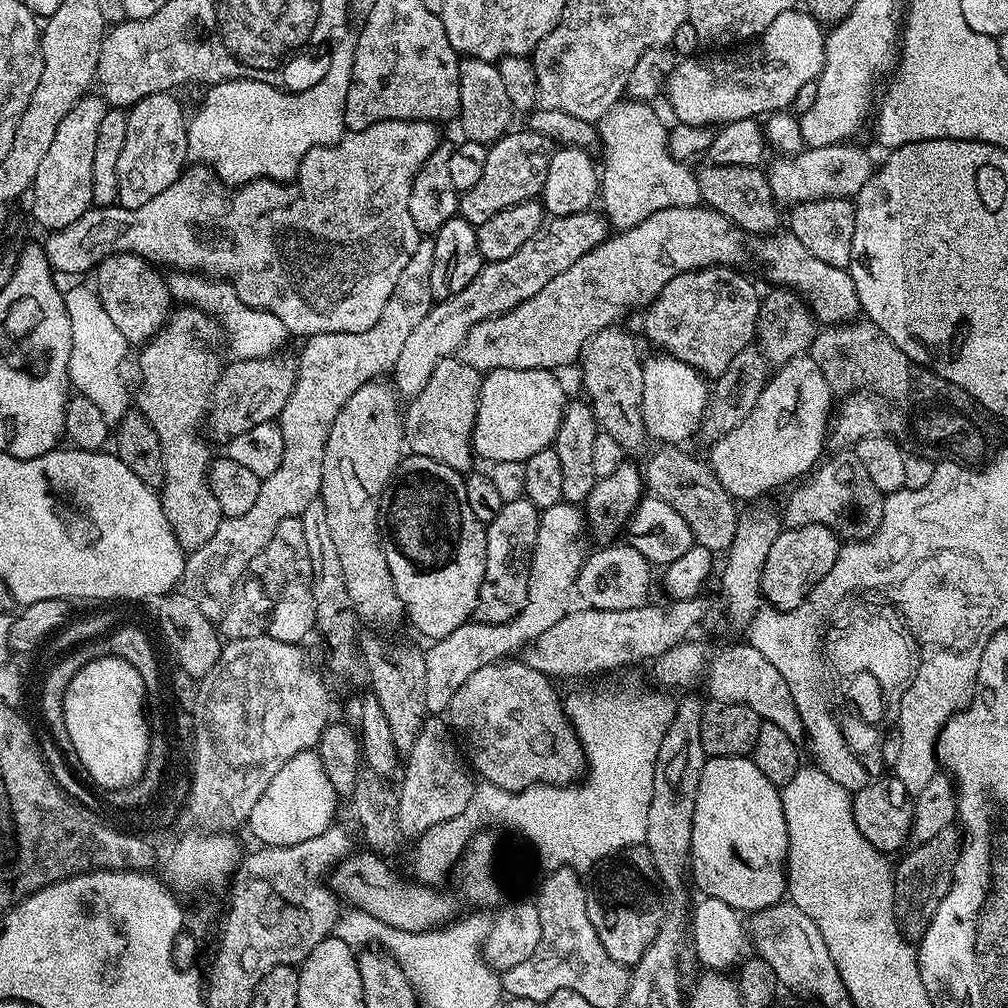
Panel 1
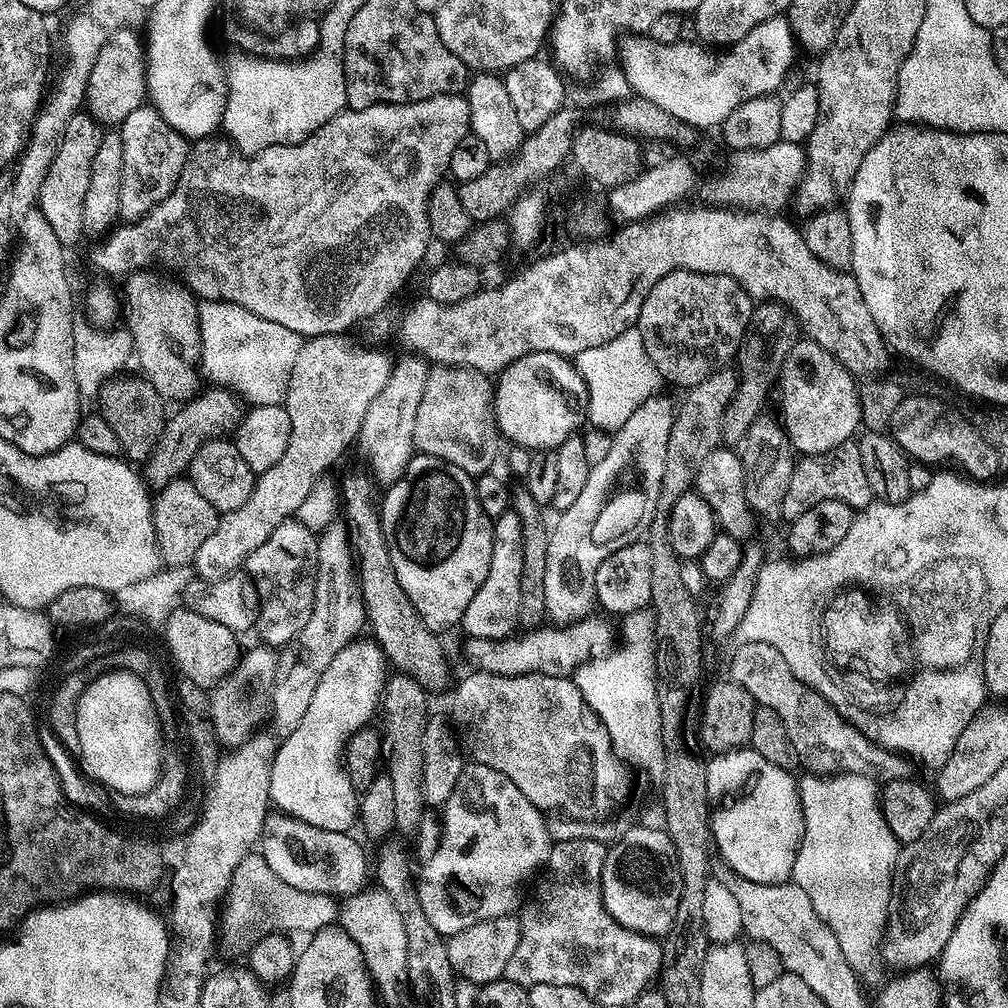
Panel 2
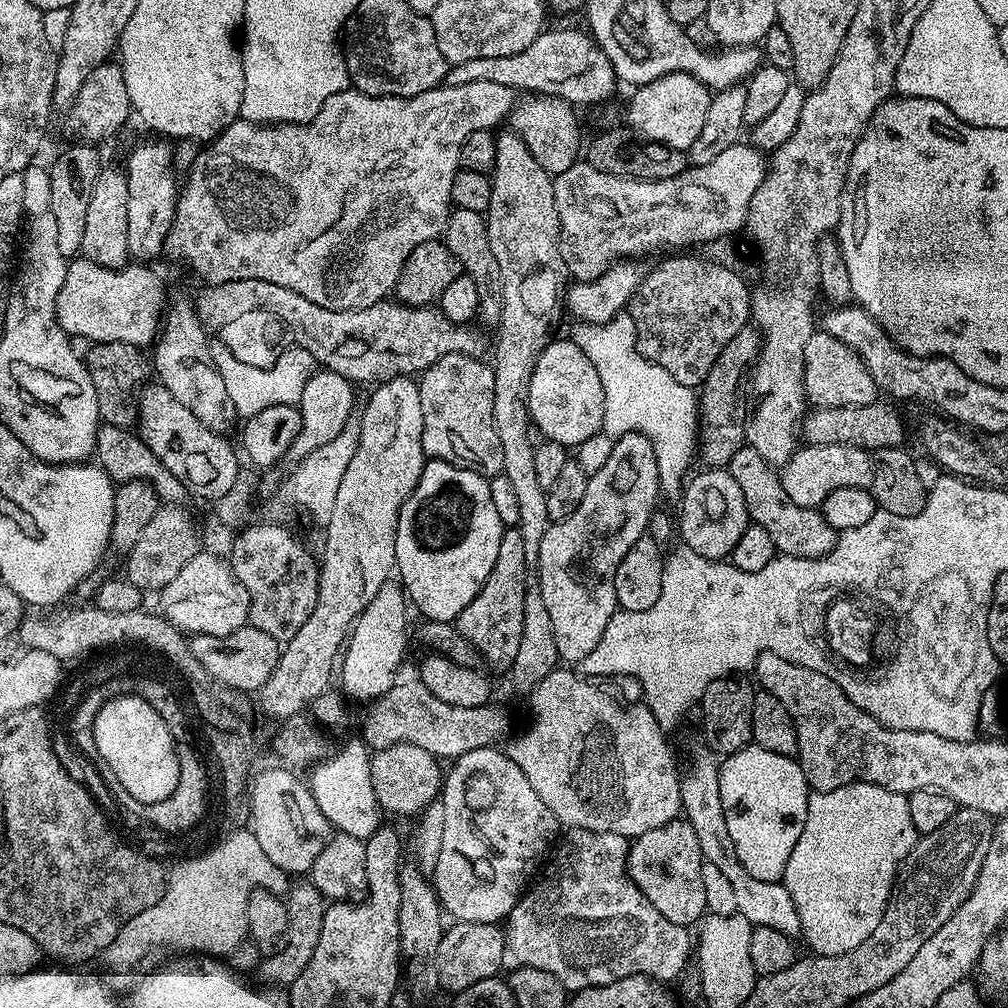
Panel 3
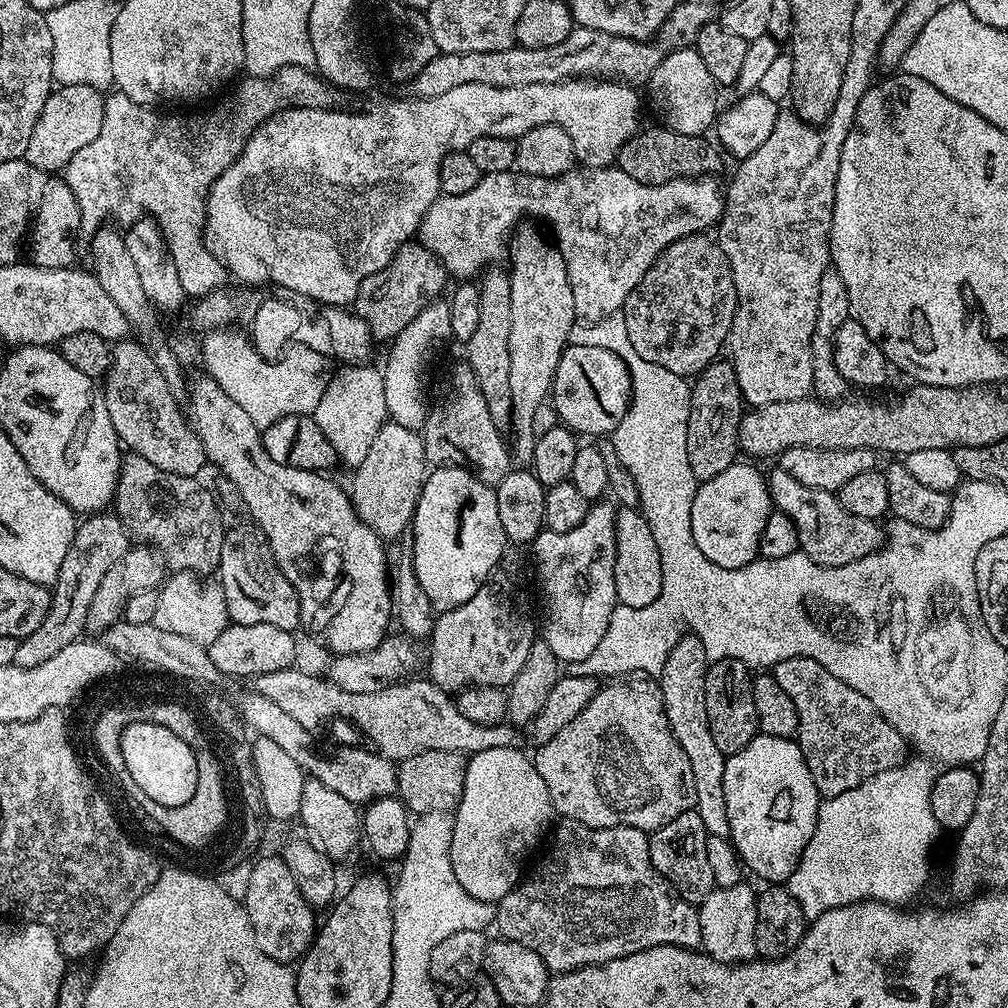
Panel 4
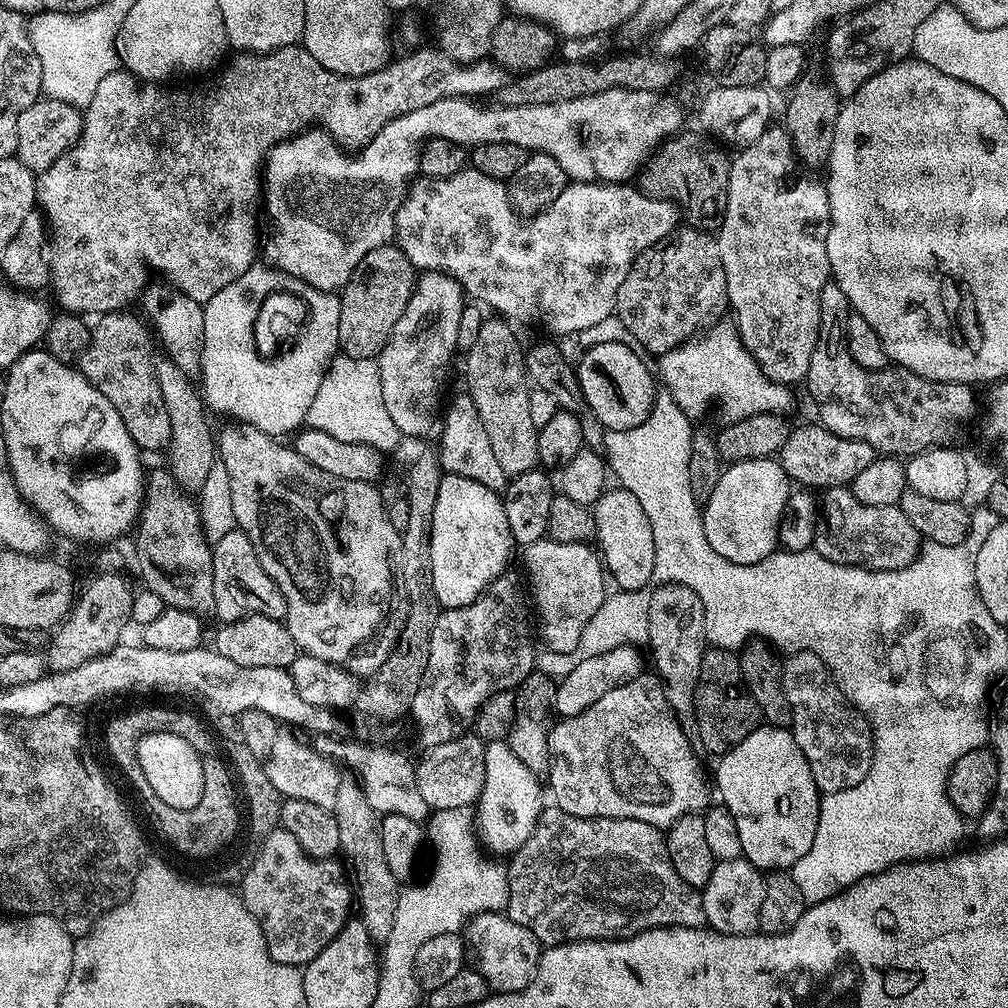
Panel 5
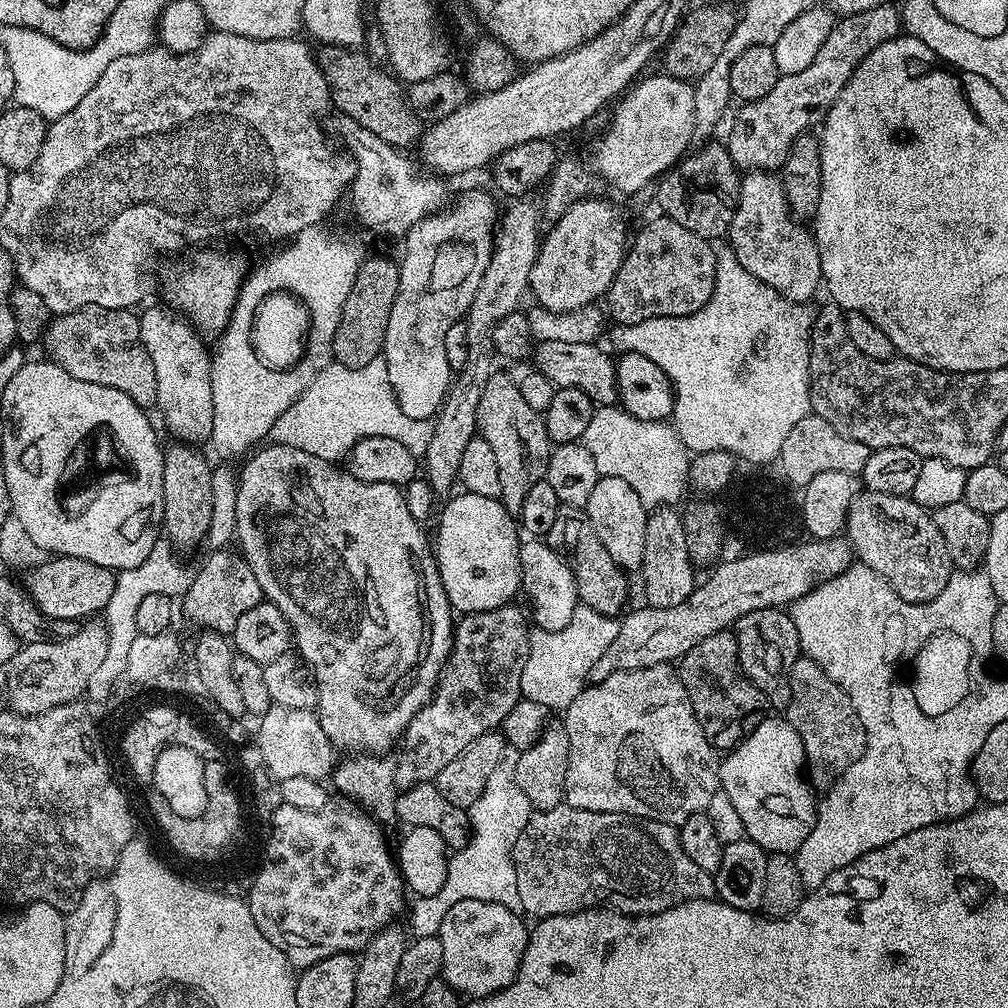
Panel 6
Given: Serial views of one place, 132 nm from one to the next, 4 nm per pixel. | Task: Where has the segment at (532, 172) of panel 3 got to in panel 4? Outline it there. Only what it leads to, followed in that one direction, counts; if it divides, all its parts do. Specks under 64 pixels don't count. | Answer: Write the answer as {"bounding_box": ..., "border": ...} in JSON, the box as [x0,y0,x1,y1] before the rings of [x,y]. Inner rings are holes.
{"bounding_box":[510,222,578,465],"border":[[[524,222],[510,237],[510,451],[517,465],[531,465],[536,435],[534,414],[540,404],[549,399],[552,379],[562,358],[572,323],[578,317],[574,310],[574,294],[570,294],[570,280],[566,264],[555,243],[543,236],[537,225]]]}

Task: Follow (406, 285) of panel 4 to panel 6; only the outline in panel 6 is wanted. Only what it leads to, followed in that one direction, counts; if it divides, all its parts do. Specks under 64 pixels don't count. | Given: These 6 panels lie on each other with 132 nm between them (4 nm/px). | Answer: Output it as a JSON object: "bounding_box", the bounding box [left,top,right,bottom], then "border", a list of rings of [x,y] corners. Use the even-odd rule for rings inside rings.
{"bounding_box":[332,256,400,368],"border":[[[372,256],[361,263],[358,278],[354,278],[354,286],[350,286],[350,298],[346,298],[346,306],[342,306],[342,318],[334,334],[332,354],[335,363],[343,364],[345,368],[361,368],[383,353],[390,310],[399,289],[400,265],[395,259]]]}

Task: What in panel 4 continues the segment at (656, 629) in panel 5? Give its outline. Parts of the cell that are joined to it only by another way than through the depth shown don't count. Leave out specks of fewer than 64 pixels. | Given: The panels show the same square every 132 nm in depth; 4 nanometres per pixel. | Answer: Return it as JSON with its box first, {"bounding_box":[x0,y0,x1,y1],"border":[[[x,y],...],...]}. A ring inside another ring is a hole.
{"bounding_box":[658,634,728,837],"border":[[[684,634],[669,650],[658,679],[664,699],[666,722],[678,746],[682,746],[682,754],[686,754],[686,759],[690,762],[690,770],[694,772],[694,790],[696,791],[694,811],[702,818],[709,836],[727,837],[728,819],[724,793],[726,757],[722,750],[718,750],[718,746],[714,746],[714,734],[710,734],[710,722],[706,718],[706,674],[709,663],[702,642],[697,636]]]}

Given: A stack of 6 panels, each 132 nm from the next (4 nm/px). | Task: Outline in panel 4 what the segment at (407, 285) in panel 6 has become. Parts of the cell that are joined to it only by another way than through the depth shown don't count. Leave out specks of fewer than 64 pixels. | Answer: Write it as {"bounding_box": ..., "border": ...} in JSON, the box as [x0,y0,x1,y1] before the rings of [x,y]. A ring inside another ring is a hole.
{"bounding_box":[382,302,452,432],"border":[[[433,302],[427,304],[424,309],[418,314],[418,318],[414,318],[414,322],[410,322],[410,326],[406,326],[402,329],[398,335],[391,341],[390,347],[392,349],[388,352],[388,361],[382,364],[382,371],[384,373],[384,385],[386,386],[386,410],[388,411],[388,420],[398,426],[406,426],[406,430],[414,430],[420,432],[423,429],[426,418],[428,417],[428,410],[430,407],[430,392],[427,392],[428,388],[428,367],[432,364],[432,359],[436,356],[436,351],[443,346],[444,343],[449,343],[452,331],[450,330],[450,310],[448,309],[447,303],[444,302]]]}

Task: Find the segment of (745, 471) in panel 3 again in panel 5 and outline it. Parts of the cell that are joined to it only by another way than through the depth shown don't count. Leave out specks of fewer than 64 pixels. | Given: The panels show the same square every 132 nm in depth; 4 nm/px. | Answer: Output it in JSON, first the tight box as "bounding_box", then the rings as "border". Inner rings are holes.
{"bounding_box":[814,486,922,572],"border":[[[848,486],[827,489],[823,496],[822,526],[817,527],[814,541],[814,551],[822,554],[822,558],[854,568],[872,568],[876,572],[894,572],[915,562],[922,537],[914,530],[914,522],[897,505],[868,506],[858,502]]]}

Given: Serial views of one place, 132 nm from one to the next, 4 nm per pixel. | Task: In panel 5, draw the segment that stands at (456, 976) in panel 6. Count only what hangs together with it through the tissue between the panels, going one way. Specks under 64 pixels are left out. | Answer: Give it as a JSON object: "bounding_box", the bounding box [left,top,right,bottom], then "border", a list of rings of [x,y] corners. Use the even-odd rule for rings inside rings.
{"bounding_box":[462,912,542,993],"border":[[[480,912],[468,921],[462,935],[471,967],[486,980],[493,993],[521,992],[532,981],[542,945],[526,926],[518,926],[504,912]]]}

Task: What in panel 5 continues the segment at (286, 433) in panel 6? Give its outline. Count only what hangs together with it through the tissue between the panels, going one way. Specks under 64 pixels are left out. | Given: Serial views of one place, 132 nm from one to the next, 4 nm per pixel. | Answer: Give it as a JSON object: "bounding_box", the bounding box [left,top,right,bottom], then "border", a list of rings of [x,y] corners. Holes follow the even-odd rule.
{"bounding_box":[306,354,402,454],"border":[[[343,354],[337,355],[322,378],[322,386],[318,386],[314,402],[310,402],[306,424],[309,428],[330,434],[330,438],[370,444],[386,454],[391,453],[391,448],[402,440],[398,426],[394,426],[390,414],[386,414],[382,386],[374,375],[373,361],[350,358]]]}

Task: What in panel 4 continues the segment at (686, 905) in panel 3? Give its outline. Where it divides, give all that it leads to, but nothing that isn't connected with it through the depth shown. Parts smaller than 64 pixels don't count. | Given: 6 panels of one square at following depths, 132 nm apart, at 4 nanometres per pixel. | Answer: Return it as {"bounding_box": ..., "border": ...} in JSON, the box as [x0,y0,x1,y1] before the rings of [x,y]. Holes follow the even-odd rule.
{"bounding_box":[648,810,716,906],"border":[[[694,810],[678,814],[678,818],[674,818],[674,822],[666,822],[666,826],[656,829],[648,837],[652,865],[660,871],[661,876],[666,877],[673,890],[683,900],[697,906],[716,887],[714,874],[710,870],[710,861],[706,858],[708,838],[706,826],[700,815]]]}

